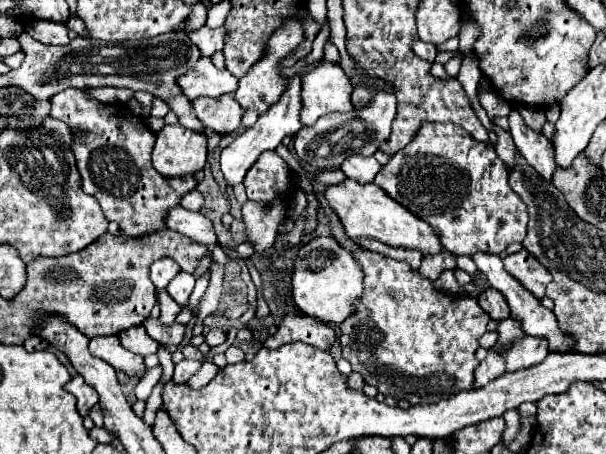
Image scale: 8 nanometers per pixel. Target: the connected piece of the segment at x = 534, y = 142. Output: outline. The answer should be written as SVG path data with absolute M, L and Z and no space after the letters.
M515 109L509 115L509 133L513 135L513 141L525 161L537 171L543 181L551 183L551 177L557 169L555 161L551 161L551 141L543 133L527 127Z

